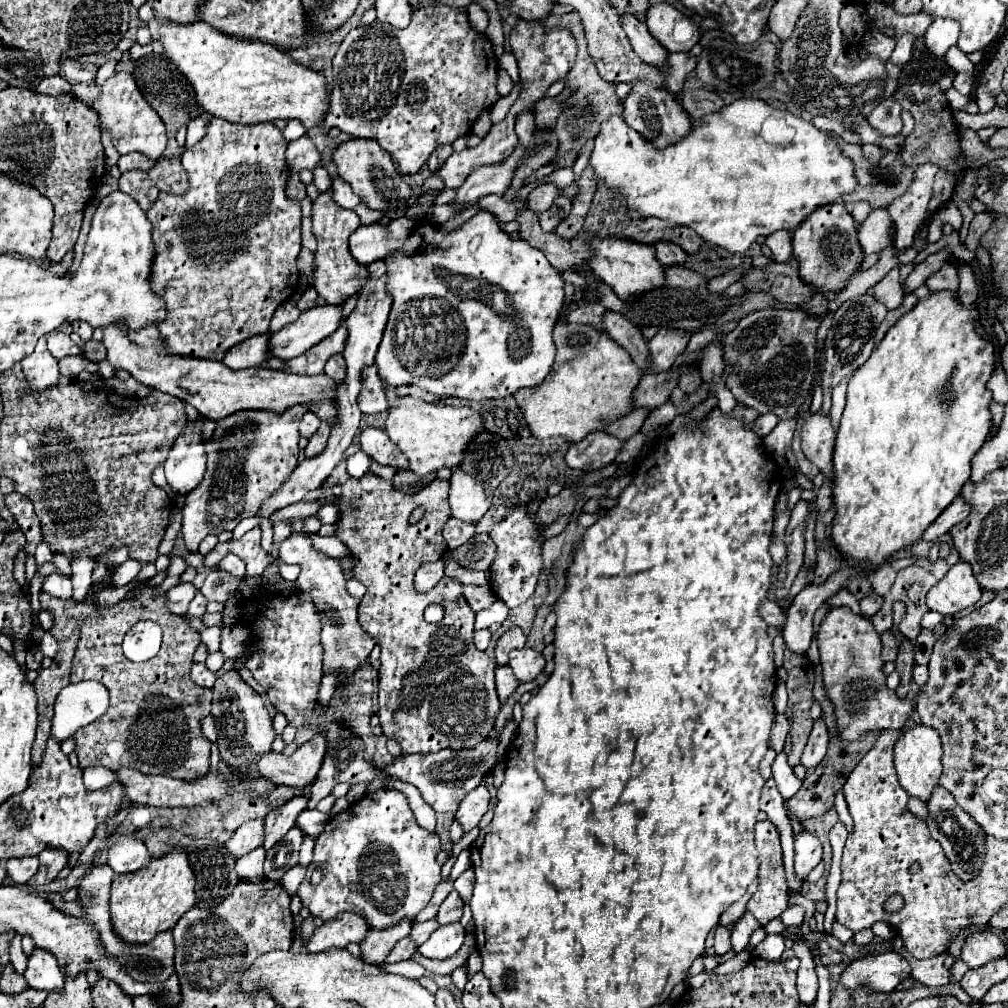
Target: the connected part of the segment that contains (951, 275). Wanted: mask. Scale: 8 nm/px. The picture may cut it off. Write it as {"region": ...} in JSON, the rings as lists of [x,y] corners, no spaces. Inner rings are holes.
{"region":[[[946,264],[940,272],[936,272],[934,276],[930,276],[930,278],[926,280],[926,286],[928,286],[928,290],[932,290],[932,292],[948,290],[948,292],[954,294],[954,292],[958,290],[958,284],[960,284],[960,280],[958,280],[958,268],[952,266],[952,264]]]}

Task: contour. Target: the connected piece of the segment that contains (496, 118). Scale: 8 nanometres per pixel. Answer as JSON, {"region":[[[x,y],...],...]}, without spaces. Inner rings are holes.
{"region":[[[518,82],[518,84],[512,88],[512,92],[510,92],[508,96],[502,96],[502,98],[492,106],[492,110],[490,110],[490,118],[492,118],[492,122],[500,122],[500,120],[506,116],[506,112],[508,112],[510,106],[514,104],[514,100],[518,98],[521,87],[522,83]]]}

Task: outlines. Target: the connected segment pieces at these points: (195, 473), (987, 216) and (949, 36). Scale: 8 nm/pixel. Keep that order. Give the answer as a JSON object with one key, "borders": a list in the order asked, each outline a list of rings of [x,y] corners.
{"borders":[[[[198,420],[196,424],[188,424],[184,434],[174,442],[168,452],[168,460],[164,462],[166,480],[174,494],[186,496],[192,492],[206,472],[206,452],[204,440],[200,436],[200,428],[206,420]]],[[[982,212],[982,214],[976,214],[970,222],[970,228],[968,228],[968,236],[966,236],[966,242],[964,246],[968,250],[976,250],[978,248],[978,242],[980,242],[980,236],[990,228],[990,224],[994,222],[994,216],[990,212]]],[[[936,18],[928,32],[924,34],[924,42],[926,48],[936,54],[936,56],[944,56],[948,52],[948,48],[956,46],[960,36],[960,24],[956,20],[950,18]]]]}

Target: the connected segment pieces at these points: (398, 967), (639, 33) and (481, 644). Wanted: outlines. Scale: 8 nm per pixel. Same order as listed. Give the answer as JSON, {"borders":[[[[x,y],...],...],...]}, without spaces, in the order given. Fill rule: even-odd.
{"borders":[[[[402,960],[398,964],[384,966],[382,970],[388,972],[388,974],[402,974],[406,978],[422,978],[424,976],[424,968],[418,962],[414,962],[414,960]]],[[[622,14],[620,20],[622,20],[622,28],[628,34],[628,38],[630,38],[636,54],[644,62],[648,62],[652,66],[666,64],[668,50],[664,46],[660,46],[658,40],[654,40],[650,36],[650,32],[648,32],[648,28],[646,28],[644,22],[640,22],[640,20],[636,20],[634,16],[628,16],[628,14]]],[[[488,628],[476,630],[476,632],[474,632],[474,644],[476,644],[476,648],[478,648],[478,650],[486,650],[488,644],[490,644],[490,638],[492,638],[492,634],[490,634]]]]}

